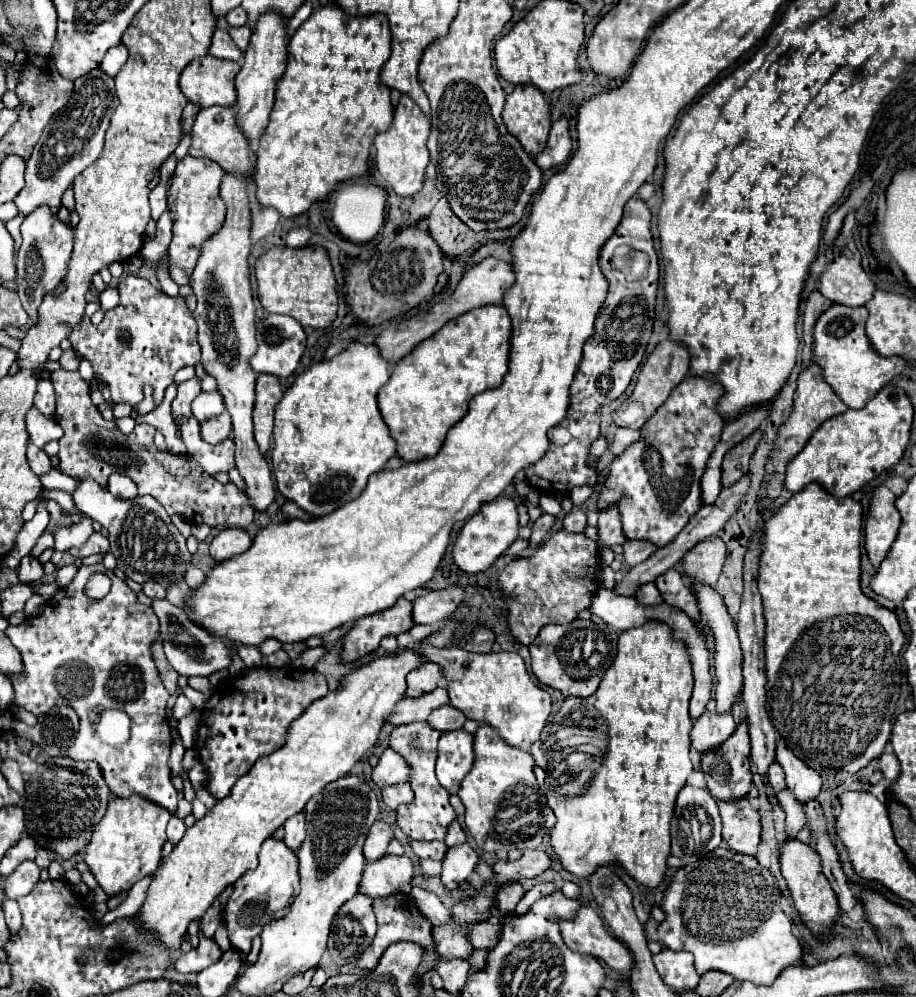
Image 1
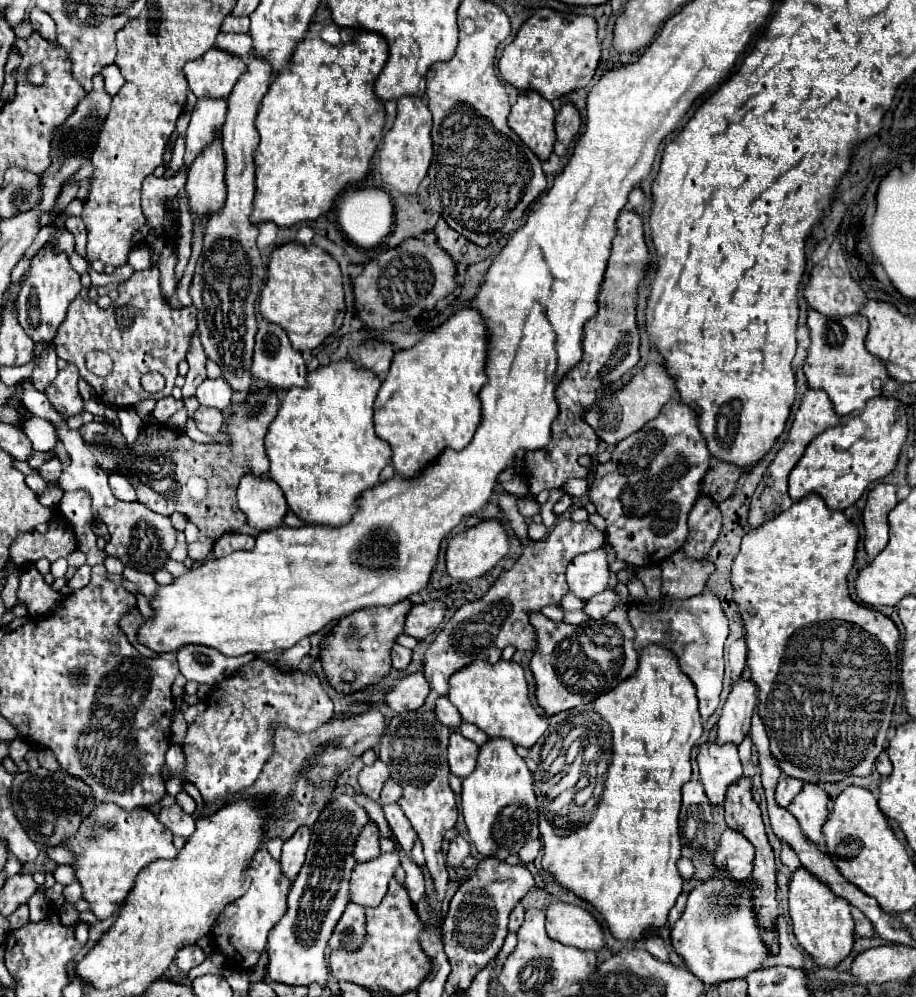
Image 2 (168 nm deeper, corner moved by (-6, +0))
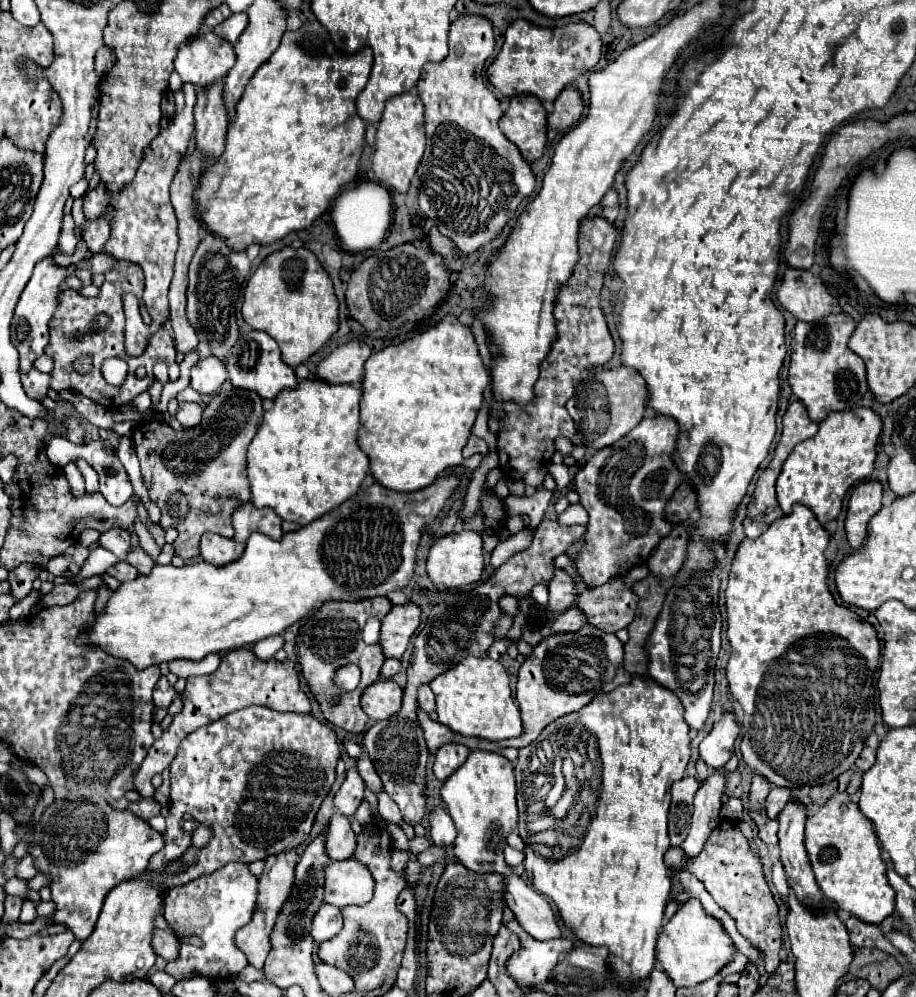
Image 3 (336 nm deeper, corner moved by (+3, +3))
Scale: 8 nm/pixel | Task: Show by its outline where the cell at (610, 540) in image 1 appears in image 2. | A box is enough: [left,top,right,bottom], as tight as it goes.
[566,548,610,600]

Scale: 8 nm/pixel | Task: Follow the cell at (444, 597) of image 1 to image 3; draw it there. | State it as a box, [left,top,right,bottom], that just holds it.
[381,603,421,657]

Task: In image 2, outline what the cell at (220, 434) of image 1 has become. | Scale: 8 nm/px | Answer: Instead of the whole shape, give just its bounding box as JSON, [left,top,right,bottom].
[194,406,224,436]

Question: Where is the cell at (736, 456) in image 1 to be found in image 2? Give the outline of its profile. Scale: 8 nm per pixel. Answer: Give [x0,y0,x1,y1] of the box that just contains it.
[700,462,742,504]

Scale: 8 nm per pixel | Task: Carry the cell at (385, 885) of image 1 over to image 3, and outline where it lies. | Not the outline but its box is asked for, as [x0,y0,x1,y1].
[325,859,375,907]

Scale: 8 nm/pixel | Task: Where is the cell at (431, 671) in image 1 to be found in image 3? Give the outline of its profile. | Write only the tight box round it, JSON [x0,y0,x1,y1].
[361,679,403,721]

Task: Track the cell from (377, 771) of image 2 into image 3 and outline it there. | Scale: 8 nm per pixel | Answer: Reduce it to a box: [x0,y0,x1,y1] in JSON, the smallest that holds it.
[335,767,365,817]

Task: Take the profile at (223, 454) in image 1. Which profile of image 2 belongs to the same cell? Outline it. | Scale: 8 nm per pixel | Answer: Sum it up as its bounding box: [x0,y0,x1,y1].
[152,396,184,422]

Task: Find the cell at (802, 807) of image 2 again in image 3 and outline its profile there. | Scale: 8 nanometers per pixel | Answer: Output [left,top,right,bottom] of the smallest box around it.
[779,801,823,905]

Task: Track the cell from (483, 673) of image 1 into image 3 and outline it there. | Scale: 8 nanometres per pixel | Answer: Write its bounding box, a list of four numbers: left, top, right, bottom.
[431,657,523,741]

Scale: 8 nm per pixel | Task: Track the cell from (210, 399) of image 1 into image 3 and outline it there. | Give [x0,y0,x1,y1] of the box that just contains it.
[191,357,227,397]

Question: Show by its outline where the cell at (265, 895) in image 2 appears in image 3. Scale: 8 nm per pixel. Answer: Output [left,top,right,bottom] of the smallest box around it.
[165,863,259,979]

